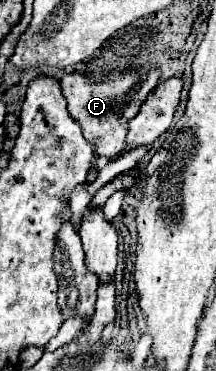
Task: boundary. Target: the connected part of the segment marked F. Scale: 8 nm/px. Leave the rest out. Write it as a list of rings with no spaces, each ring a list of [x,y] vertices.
[[[128,72],[128,74],[110,74],[102,82],[90,82],[82,74],[70,74],[70,76],[64,76],[60,80],[62,94],[68,100],[68,112],[70,112],[70,116],[80,122],[84,138],[90,144],[96,146],[96,152],[100,156],[112,158],[112,156],[116,156],[124,148],[128,124],[120,124],[118,122],[118,118],[122,114],[122,110],[118,108],[118,104],[124,100],[124,96],[128,94],[128,90],[138,82],[138,78],[140,78],[138,72]]]

